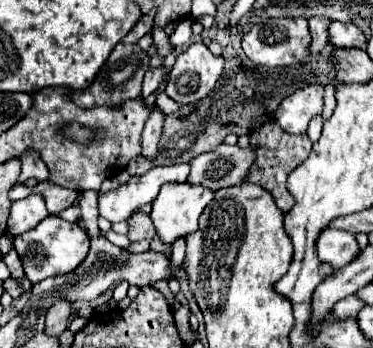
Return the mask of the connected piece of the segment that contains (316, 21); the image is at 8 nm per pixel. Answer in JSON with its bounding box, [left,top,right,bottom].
[308,16,332,54]

